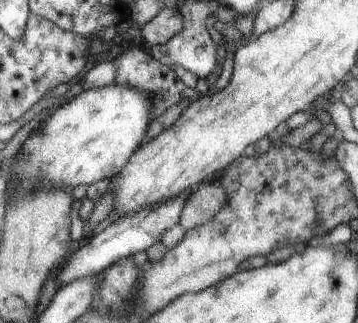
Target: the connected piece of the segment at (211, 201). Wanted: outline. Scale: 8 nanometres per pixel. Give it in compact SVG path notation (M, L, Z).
M218 180L211 182L201 182L195 186L195 190L189 194L187 202L183 202L183 208L179 212L179 222L184 230L190 230L195 226L201 226L213 218L213 214L225 205L224 187Z

